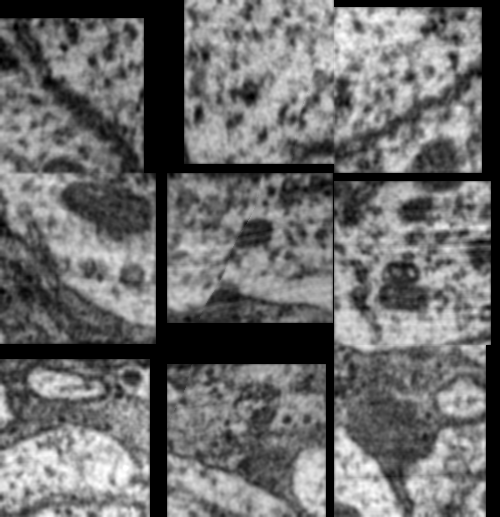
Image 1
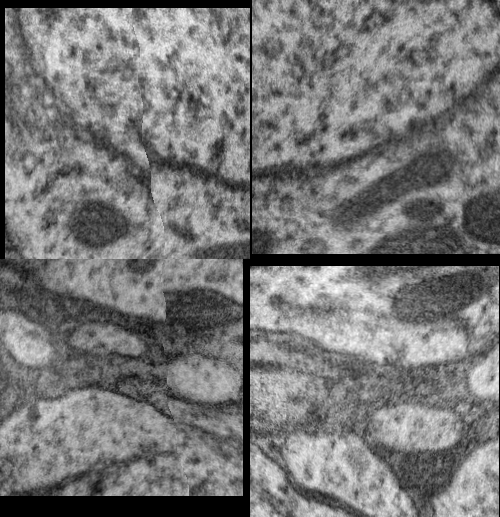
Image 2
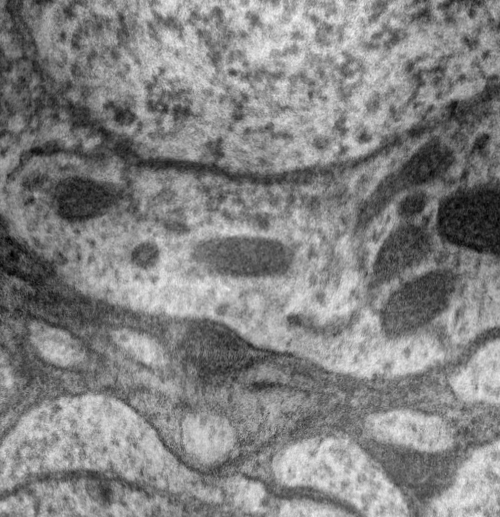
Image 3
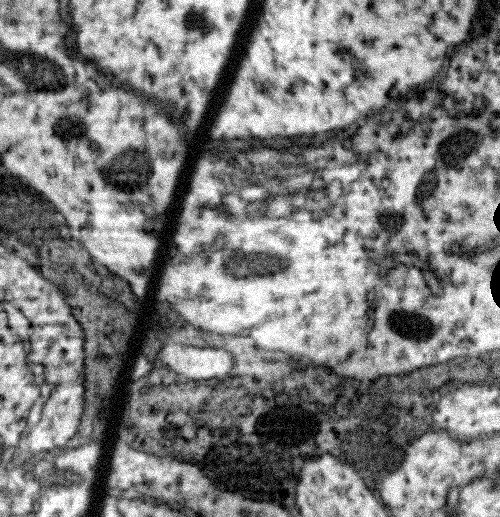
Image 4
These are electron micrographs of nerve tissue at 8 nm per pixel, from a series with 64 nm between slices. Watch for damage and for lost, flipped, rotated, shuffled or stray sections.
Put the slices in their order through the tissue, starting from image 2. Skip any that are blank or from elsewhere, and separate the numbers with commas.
2, 3, 1, 4

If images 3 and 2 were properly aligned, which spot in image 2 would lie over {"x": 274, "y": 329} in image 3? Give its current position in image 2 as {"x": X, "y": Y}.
{"x": 260, "y": 310}

